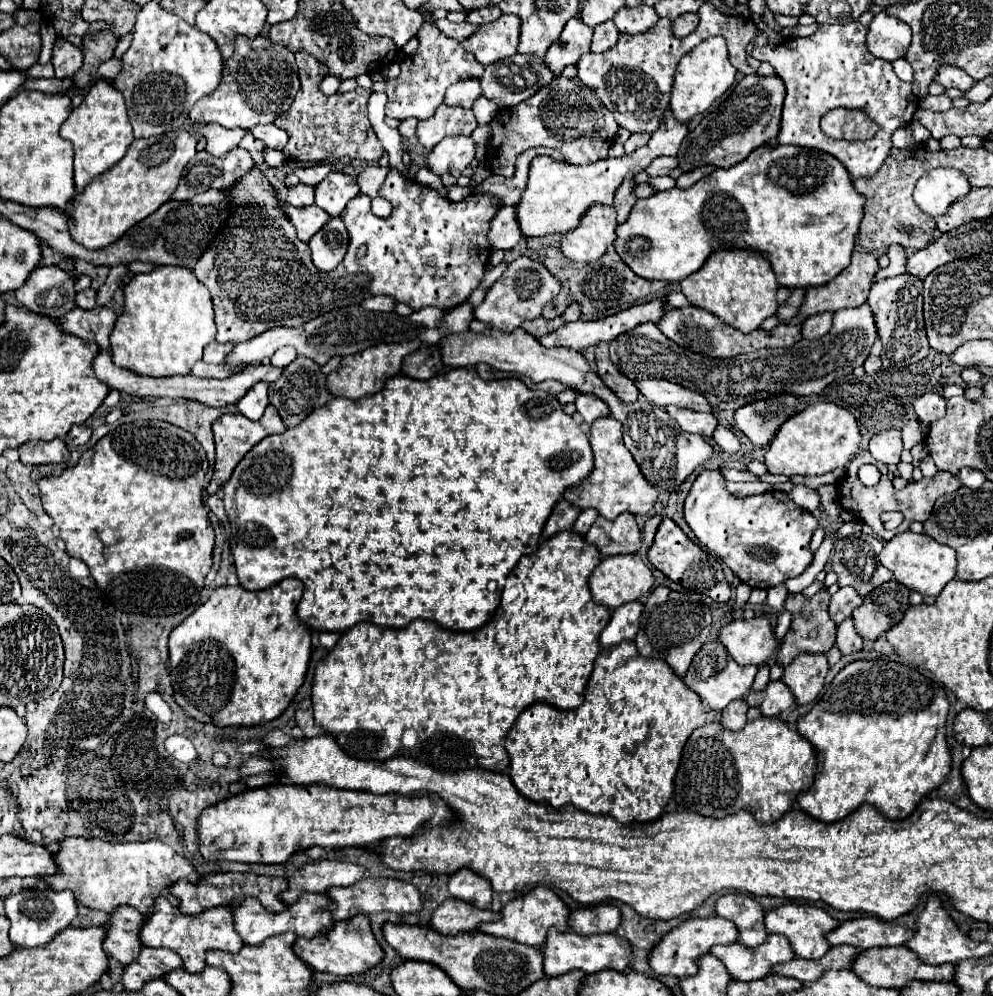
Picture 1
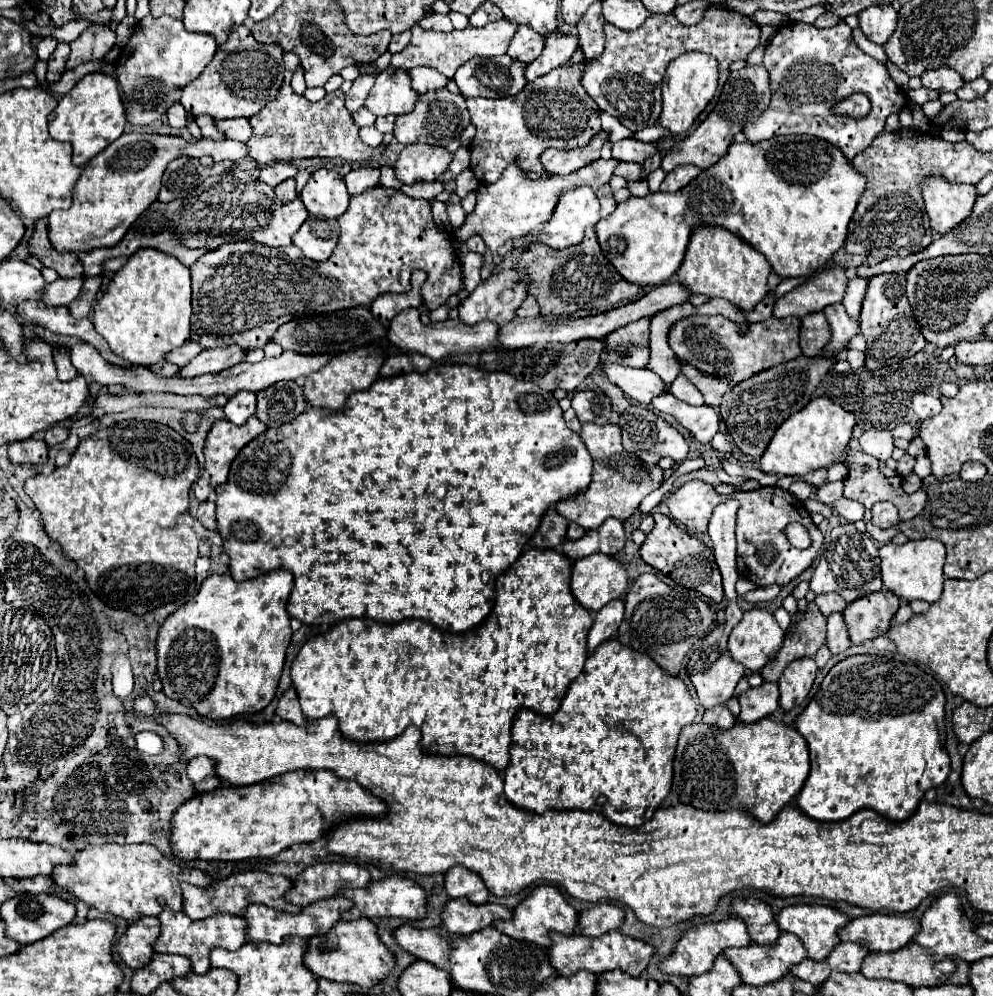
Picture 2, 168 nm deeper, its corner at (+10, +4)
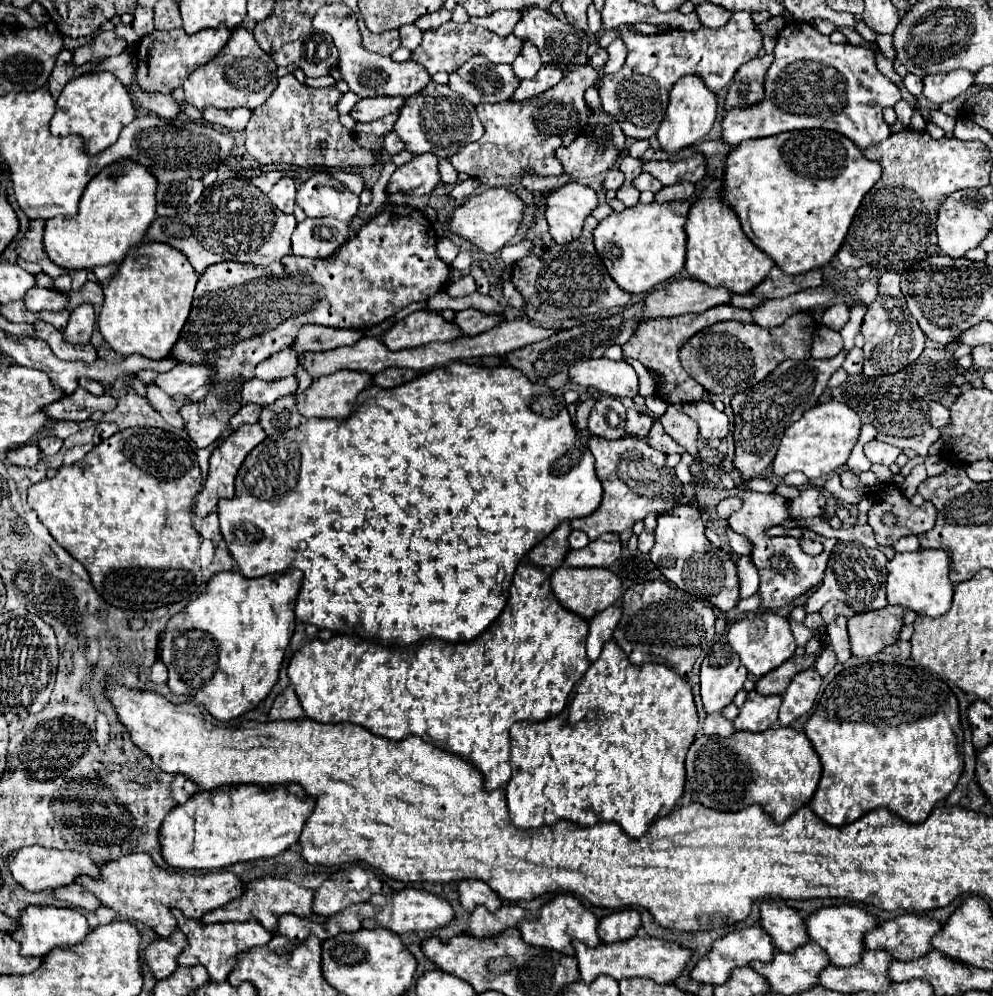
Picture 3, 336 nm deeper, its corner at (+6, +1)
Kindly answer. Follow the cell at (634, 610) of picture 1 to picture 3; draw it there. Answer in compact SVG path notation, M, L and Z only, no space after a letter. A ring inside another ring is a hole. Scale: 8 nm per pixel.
M617 604L609 606L607 610L599 612L591 624L589 624L589 636L587 636L587 658L591 662L597 660L597 656L601 654L601 648L607 640L611 640L613 630L617 628L621 620L621 608Z

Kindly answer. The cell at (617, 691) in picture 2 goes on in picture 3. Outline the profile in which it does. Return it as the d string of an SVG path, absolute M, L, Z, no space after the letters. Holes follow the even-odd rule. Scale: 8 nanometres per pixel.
M609 640L603 646L603 652L599 656L597 662L593 662L589 666L589 670L585 672L585 676L581 678L577 688L575 688L575 698L573 702L555 718L549 718L547 722L515 722L511 726L511 766L513 766L513 776L505 788L505 796L507 796L507 806L509 806L509 814L515 826L519 828L531 828L531 826L545 826L545 824L555 824L557 820L571 820L577 822L581 826L591 826L599 820L605 822L617 822L631 838L641 838L647 834L649 826L661 818L667 816L675 802L679 800L679 796L683 794L683 784L685 784L685 754L691 746L691 742L695 740L695 732L697 732L699 720L697 720L697 710L695 710L695 702L693 702L693 692L687 680L683 680L677 672L673 672L669 666L663 664L643 664L643 666L633 666L629 664L625 652L613 642Z

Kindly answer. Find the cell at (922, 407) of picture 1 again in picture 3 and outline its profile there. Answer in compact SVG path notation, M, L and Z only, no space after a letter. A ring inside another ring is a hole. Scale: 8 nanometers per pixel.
M931 402L929 404L929 418L931 418L931 426L941 428L949 422L949 410L939 402Z

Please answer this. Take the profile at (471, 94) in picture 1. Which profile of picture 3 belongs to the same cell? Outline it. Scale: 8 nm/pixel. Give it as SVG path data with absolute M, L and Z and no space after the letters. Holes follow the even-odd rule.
M345 4L323 6L313 18L313 26L319 32L331 34L335 46L339 48L339 70L343 74L343 80L349 84L349 90L353 90L355 94L359 94L363 98L373 98L373 96L403 96L403 98L409 98L409 96L417 94L419 90L423 90L431 80L425 66L419 66L413 60L393 62L389 56L379 56L379 54L373 54L373 52L367 52L361 46L357 18Z

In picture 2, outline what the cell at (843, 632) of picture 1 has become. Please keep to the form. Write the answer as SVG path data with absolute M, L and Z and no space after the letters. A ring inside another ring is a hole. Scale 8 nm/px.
M833 613L827 617L827 647L833 655L843 653L847 647L851 645L849 635L847 635L847 627L843 621L841 613Z

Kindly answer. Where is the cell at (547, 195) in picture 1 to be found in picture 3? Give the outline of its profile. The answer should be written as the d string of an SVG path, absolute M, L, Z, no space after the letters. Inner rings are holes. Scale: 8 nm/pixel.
M485 188L477 196L469 198L461 208L457 208L447 224L457 236L471 240L471 244L483 252L493 254L513 240L523 222L523 212L525 202L509 188Z

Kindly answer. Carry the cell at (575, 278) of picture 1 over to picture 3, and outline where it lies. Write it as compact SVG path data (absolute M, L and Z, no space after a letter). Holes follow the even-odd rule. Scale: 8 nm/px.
M537 200L537 204L539 204L539 210L537 210L535 226L527 232L527 238L535 242L533 254L513 264L513 278L511 278L515 288L527 300L523 314L541 326L565 330L565 328L573 328L573 326L597 320L597 314L601 312L625 308L633 296L621 290L613 282L613 278L605 270L605 264L595 252L593 230L597 226L597 220L589 216L585 220L581 238L567 246L559 246L549 236L549 228L541 210L541 200Z

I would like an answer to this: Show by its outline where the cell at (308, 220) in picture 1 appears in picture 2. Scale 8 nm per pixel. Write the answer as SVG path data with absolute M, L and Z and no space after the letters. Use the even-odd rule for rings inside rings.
M227 171L225 175L215 175L205 179L195 191L185 195L185 199L175 199L171 203L155 201L143 215L131 225L127 235L117 247L111 249L95 249L91 253L81 253L81 265L85 269L83 277L97 277L101 271L101 263L109 257L131 257L135 251L153 247L167 255L177 257L183 265L191 267L201 255L221 247L223 243L233 241L251 241L267 247L287 247L291 245L291 235L301 227L301 223L309 217L305 205L295 199L291 203L277 203L271 195L273 191L267 185L259 185L261 181L249 171Z

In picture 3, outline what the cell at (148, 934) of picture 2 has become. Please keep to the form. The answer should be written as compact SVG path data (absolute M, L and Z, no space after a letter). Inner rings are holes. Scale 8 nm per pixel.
M175 930L169 938L155 938L145 948L145 964L153 970L155 978L167 978L177 968L177 956L185 948L185 934Z

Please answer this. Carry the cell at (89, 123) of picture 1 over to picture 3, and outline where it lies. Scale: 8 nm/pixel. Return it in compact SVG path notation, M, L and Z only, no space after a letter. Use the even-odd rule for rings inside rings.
M109 72L83 74L71 80L61 96L57 98L57 112L51 118L53 136L71 136L77 134L83 138L87 154L97 154L111 146L121 130L135 120L135 108L127 88Z

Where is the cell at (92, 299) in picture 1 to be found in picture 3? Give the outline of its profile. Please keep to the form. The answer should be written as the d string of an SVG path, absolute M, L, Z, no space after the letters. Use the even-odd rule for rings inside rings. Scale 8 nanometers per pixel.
M31 288L25 294L25 304L29 310L33 312L41 312L41 310L63 310L69 304L69 296L59 292L59 290L47 290L47 288Z

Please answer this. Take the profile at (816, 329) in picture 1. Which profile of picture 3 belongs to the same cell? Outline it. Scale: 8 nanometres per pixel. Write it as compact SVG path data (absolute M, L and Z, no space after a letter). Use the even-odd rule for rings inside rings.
M823 324L815 330L811 344L811 358L833 358L841 348L843 348L843 340L839 332L829 330Z

